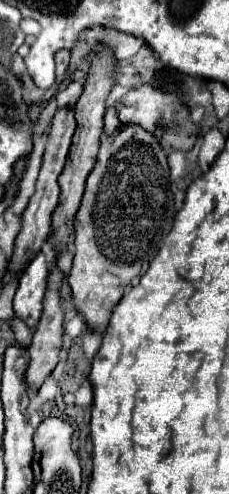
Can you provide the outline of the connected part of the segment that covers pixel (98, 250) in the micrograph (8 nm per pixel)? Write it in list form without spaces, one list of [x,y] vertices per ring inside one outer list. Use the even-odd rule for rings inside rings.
[[[122,125],[114,135],[104,137],[96,165],[86,181],[80,211],[76,215],[76,253],[72,271],[68,275],[74,309],[84,317],[90,331],[106,331],[112,309],[130,287],[130,281],[140,275],[142,265],[158,253],[164,235],[168,235],[172,229],[174,217],[176,209],[170,189],[170,169],[166,153],[158,141],[148,131],[142,131],[142,127],[134,125]]]

